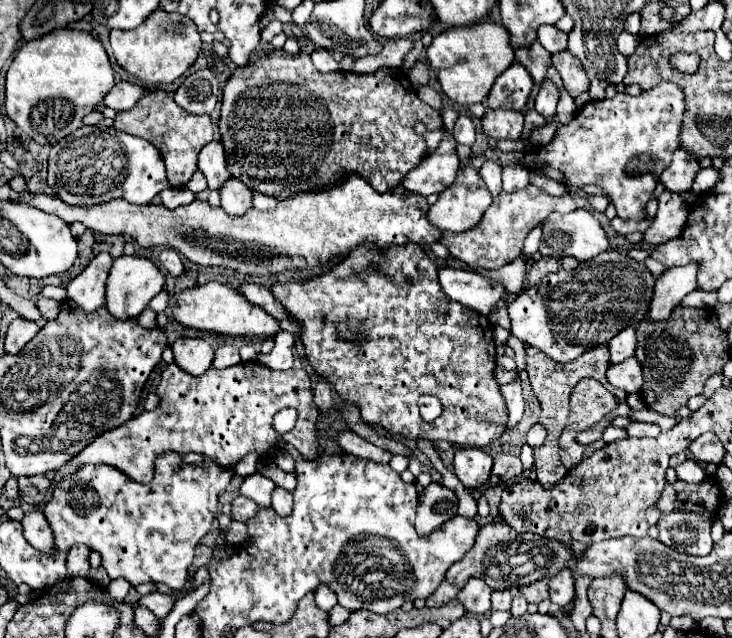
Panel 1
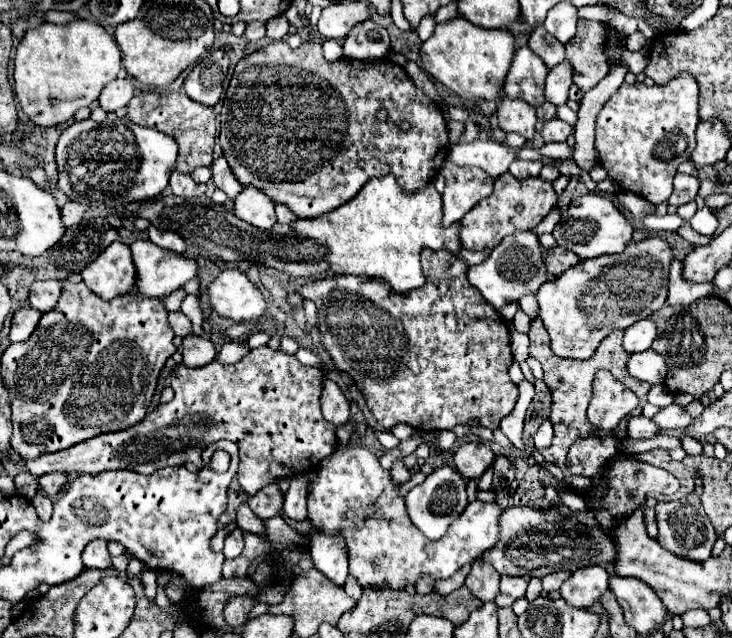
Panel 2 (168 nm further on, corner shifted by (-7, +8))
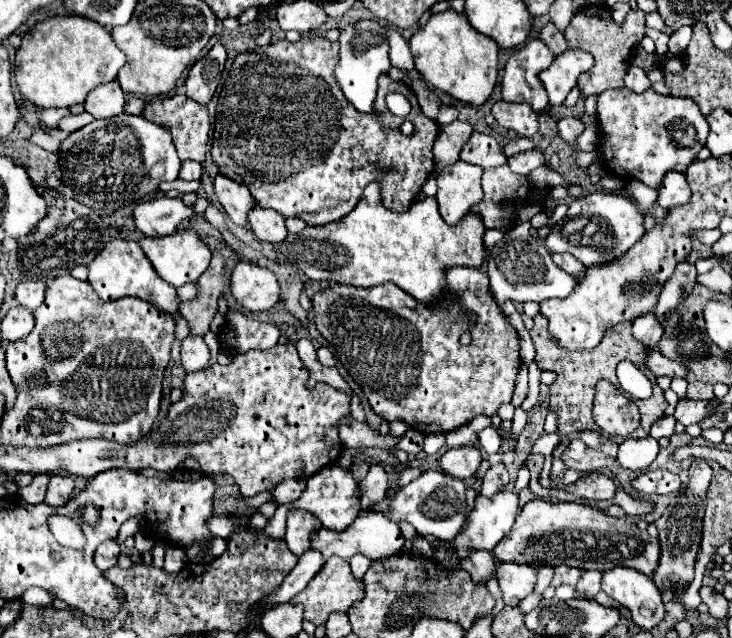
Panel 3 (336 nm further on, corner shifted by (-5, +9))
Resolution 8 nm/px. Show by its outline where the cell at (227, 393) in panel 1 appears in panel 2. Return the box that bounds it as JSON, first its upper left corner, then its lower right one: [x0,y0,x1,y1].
[19,346,337,496]

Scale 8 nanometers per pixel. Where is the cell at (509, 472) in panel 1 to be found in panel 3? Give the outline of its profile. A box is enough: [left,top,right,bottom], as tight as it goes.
[481,463,509,497]

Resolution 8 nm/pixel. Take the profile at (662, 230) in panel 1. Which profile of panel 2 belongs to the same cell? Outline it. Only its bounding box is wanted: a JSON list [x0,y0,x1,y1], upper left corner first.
[667,174,699,206]

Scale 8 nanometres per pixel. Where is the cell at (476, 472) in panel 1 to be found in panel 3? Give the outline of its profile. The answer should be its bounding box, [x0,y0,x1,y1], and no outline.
[439,445,483,479]

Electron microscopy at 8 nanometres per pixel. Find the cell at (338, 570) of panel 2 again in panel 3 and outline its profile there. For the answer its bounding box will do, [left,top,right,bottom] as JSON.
[293,465,361,531]

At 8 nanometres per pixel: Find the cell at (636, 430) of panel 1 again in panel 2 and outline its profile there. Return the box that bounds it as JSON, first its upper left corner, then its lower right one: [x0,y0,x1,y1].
[653,404,691,430]

